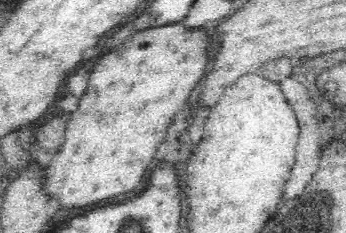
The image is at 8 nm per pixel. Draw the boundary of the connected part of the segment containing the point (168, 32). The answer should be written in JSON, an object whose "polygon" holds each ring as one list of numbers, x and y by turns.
{"polygon":[[183,24,163,26,147,32,139,32,125,40,119,48,103,56,89,78,87,92,79,100,79,108,71,114,67,122,67,138,59,146,51,164,47,166,45,178,39,180,41,194,45,192,51,200,57,200,61,210,89,208,95,204,111,204,119,194,135,192,153,158,157,146,165,140,165,132,171,126,171,118,185,106,187,96,203,78,205,70,205,48,209,40,203,30,183,30]]}

